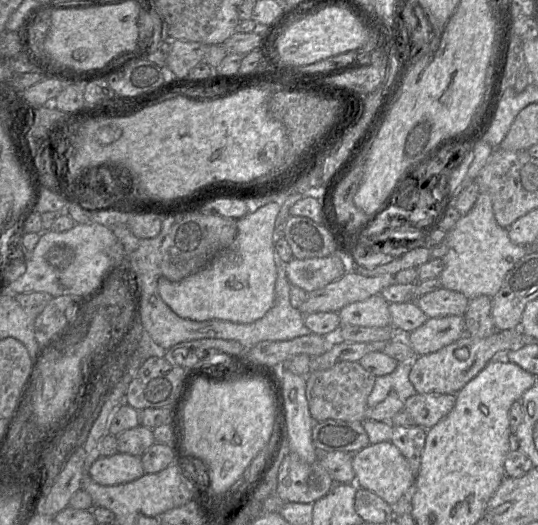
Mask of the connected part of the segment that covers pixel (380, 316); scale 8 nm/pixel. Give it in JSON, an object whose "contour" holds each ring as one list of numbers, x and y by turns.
{"contour":[[381,294,351,303,339,312,341,325,363,327,392,327,389,303]]}

